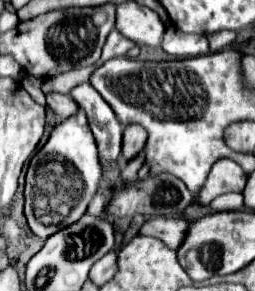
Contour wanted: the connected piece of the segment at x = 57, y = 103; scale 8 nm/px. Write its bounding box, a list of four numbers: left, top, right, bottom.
[47,92,79,118]

